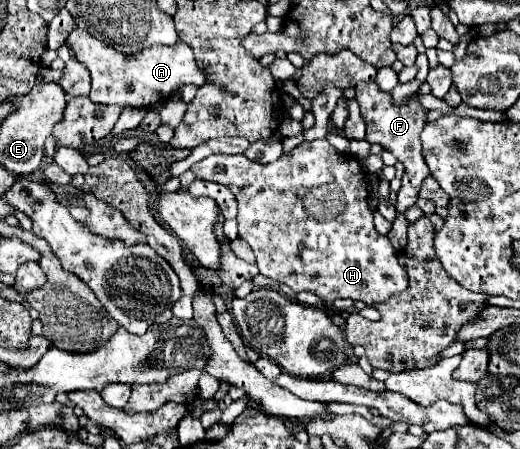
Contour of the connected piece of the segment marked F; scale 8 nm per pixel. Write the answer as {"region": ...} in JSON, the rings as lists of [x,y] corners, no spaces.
{"region":[[[360,83],[354,89],[356,89],[356,101],[360,105],[360,113],[366,121],[366,141],[380,143],[384,149],[392,151],[406,169],[404,177],[402,177],[402,187],[398,191],[398,205],[396,205],[396,211],[404,213],[408,207],[412,207],[418,201],[420,185],[422,185],[424,177],[428,177],[428,165],[424,163],[422,145],[420,145],[420,133],[426,125],[426,109],[420,105],[418,95],[408,97],[406,103],[402,103],[402,105],[394,105],[392,95],[382,91],[376,83],[372,83],[372,85]]]}

